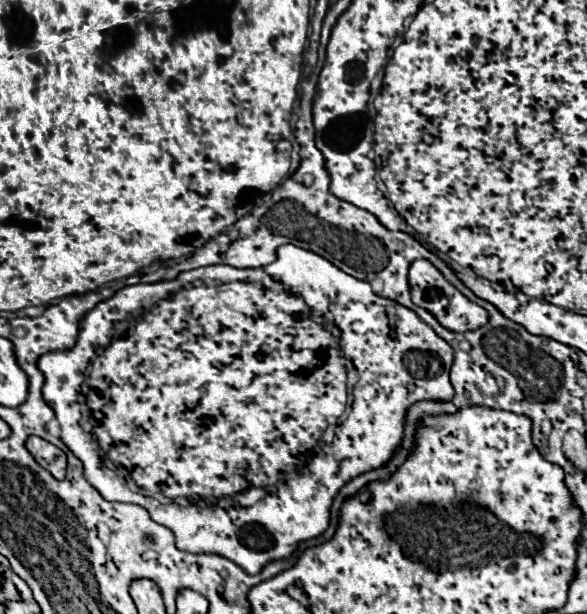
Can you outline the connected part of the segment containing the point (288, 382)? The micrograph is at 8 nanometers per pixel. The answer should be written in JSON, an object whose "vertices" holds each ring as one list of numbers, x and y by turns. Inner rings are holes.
{"vertices":[[282,245,282,247,280,247,280,249,278,249,278,259,276,259,276,261,274,261,274,263,270,263,270,265,266,265,266,267,264,267,264,269,234,269,234,267,230,267,230,265,208,265,208,267,200,267,200,268,197,268,197,269,192,269,192,271,184,271,184,273,180,273,180,275,178,275,178,277,176,277,176,279,172,279,172,281,160,281,160,283,138,283,138,285,130,285,130,287,124,287,124,289,120,289,120,291,116,291,116,295,112,295,112,297,110,297,110,299,106,299,106,301,100,301,100,303,98,303,98,305,96,305,96,307,94,307,94,309,90,309,90,311,88,311,88,313,86,313,86,315,84,315,84,317,82,317,82,321,80,321,80,333,78,333,78,341,76,341,76,345,74,345,74,347,72,347,72,349,68,349,68,351,52,351,52,353,44,353,44,355,42,355,42,357,40,357,40,359,38,359,38,363,36,363,36,365,38,365,38,369,40,369,40,371,42,371,42,375,44,375,44,387,42,387,42,397,44,397,44,401,46,401,46,403,48,403,48,405,50,405,50,407,52,407,52,409,54,409,54,413,56,413,56,419,58,419,58,423,60,423,60,427,62,427,62,435,60,435,60,439,62,439,62,441,64,441,64,445,66,445,66,447,68,447,68,449,70,449,70,451,72,451,72,453,74,453,74,455,76,455,76,457,78,457,78,459,80,459,80,461,82,461,82,463,84,463,84,475,86,475,86,479,88,479,88,481,90,481,90,483,92,483,92,487,94,487,94,489,96,489,96,491,98,491,98,493,100,493,100,495,102,495,102,497,104,497,104,499,106,499,106,501,120,501,120,503,134,503,134,505,140,505,140,507,144,507,144,509,146,509,146,511,148,511,148,515,150,515,150,517,152,517,152,519,154,519,154,521,156,521,156,523,160,523,160,525,164,525,164,527,168,527,168,529,170,529,170,531,172,531,172,533,174,533,174,535,176,535,176,547,178,547,178,549,182,549,182,551,188,551,188,553,214,553,214,555,222,555,222,557,226,557,226,559,230,559,230,561,234,561,234,563,236,563,236,565,238,565,238,567,242,567,242,569,244,569,244,571,246,571,246,573,248,573,248,575,256,575,256,573,260,573,260,571,262,571,262,569,264,569,264,567,266,567,266,565,268,565,268,563,272,563,272,561,280,561,280,559,286,559,286,557,290,557,290,555,292,555,292,553,294,553,294,549,296,549,296,547,298,547,298,545,300,545,300,543,304,543,304,541,308,541,308,539,314,539,314,537,320,537,320,535,322,535,322,533,324,533,324,531,326,531,326,529,328,529,328,523,330,523,330,507,332,507,332,501,334,501,334,497,336,497,336,495,338,495,338,491,340,491,340,487,342,487,342,485,344,485,344,483,348,483,348,481,350,481,350,479,354,479,354,477,358,477,358,475,360,475,360,473,366,473,366,471,372,471,372,469,380,469,380,467,382,467,382,465,386,465,386,463,388,463,388,461,390,461,390,459,392,459,392,455,394,455,394,453,396,453,396,451,398,451,398,449,400,449,400,445,402,445,402,435,404,435,404,425,406,425,406,411,408,411,408,409,410,409,410,407,412,407,412,403,418,403,418,401,442,401,442,403,446,403,446,401,452,401,452,397,454,397,454,387,452,387,452,383,450,383,450,377,448,377,448,373,450,373,450,367,452,367,452,355,454,355,454,351,452,351,452,347,450,347,450,345,448,345,448,343,446,343,446,341,444,341,444,339,442,339,442,337,438,337,438,335,436,335,436,333,434,333,434,331,432,331,432,329,430,329,430,327,428,327,428,325,426,325,426,323,424,323,424,321,422,321,422,319,420,319,420,317,418,317,418,315,416,315,416,313,414,313,414,311,412,311,412,309,406,309,406,307,400,307,400,303,392,303,392,301,390,301,390,299,384,299,384,297,380,297,380,295,376,295,376,293,374,293,374,291,372,291,372,287,370,287,370,283,366,283,366,281,360,281,360,279,356,279,356,277,352,277,352,275,348,275,348,273,344,273,344,271,340,271,340,269,338,269,338,267,334,267,334,265,332,265,332,263,330,263,330,261,328,261,328,259,324,259,324,257,322,257,322,255,316,255,316,253,312,253,312,251,308,251,308,249,302,249,302,247,296,247,296,245],[308,307,310,307,310,309,314,309,314,311,316,311,316,313,322,313,322,315,324,315,324,321,326,321,326,323,334,323,334,325,338,325,338,329,340,329,340,331,342,331,342,335,340,335,340,337,334,337,334,335,332,335,332,331,330,331,330,329,328,329,328,327,326,327,326,325,324,325,324,323,316,323,316,321,312,321,312,319,310,319,310,315,308,315],[122,321,126,321,126,323,130,323,130,325,128,325,128,327,126,327,126,329,124,329,124,331,122,331,122,333,120,333,120,335,118,335,118,333,116,333,116,331,114,331,114,327,116,327,116,323,122,323],[342,355,344,355,344,357,348,357,348,359,352,359,352,363,354,363,354,367,356,367,356,369,358,369,358,371,360,371,360,381,358,381,358,383,356,383,356,385,354,385,354,391,352,391,352,393,354,393,354,405,352,405,352,411,350,411,350,415,348,415,348,417,346,417,346,421,344,421,344,423,342,423,342,425,338,425,338,427,336,427,336,439,334,439,334,441,332,441,332,445,322,445,322,447,320,447,320,443,322,443,322,435,324,435,324,431,326,431,326,429,328,429,328,427,330,427,330,425,336,425,336,423,338,423,338,419,340,419,340,415,342,415,342,413,344,413,344,409,346,409,346,405,348,405,348,387,346,387,346,379,348,379,348,369,346,369,346,365,344,365,344,363,342,363,342,361,344,361,344,357,342,357],[90,361,94,361,94,363,92,363,92,371,90,371,90,391,88,391,88,395,82,395,82,393,80,393,80,385,82,385,82,381,84,381,84,379,86,379,86,377,84,377,84,371,86,371,86,365,88,365,88,363,90,363],[82,401,86,401,86,405,88,405,88,409,90,409,90,413,94,413,94,415,98,415,98,413,100,413,100,415,102,415,102,419,100,419,100,425,98,425,98,427,102,427,102,429,94,429,94,431,92,431,92,435,88,435,88,433,86,433,86,431,82,431,82,429,80,429,80,427,78,427,78,419,80,419,80,403,82,403],[100,451,104,451,104,453,106,453,106,457,108,457,108,459,110,459,110,461,112,461,112,463,114,463,114,465,116,465,116,467,124,467,124,469,128,469,128,471,130,471,130,477,132,477,132,481,134,481,134,483,136,483,136,485,138,485,138,487,140,487,140,489,148,489,148,491,152,491,152,493,162,493,162,495,164,495,164,497,168,497,168,499,188,499,188,503,182,503,182,505,178,505,178,503,166,503,166,505,160,505,160,503,158,503,158,501,154,501,154,499,150,499,150,497,144,497,144,495,140,495,140,493,134,493,134,491,130,491,130,489,128,489,128,481,126,481,126,477,124,477,124,475,120,475,120,473,116,473,116,471,112,471,112,469,108,469,108,467,104,467,104,465,102,465,102,459,100,459,100,455,98,455,98,453,100,453],[278,483,280,483,280,491,276,491,276,493,272,493,272,495,266,495,266,497,264,497,264,499,262,499,262,501,258,501,258,503,256,503,256,505,254,505,254,507,246,507,246,509,244,509,244,507,238,507,238,509,236,509,236,507,232,507,232,509,228,509,228,511,226,511,226,509,220,509,220,507,216,507,216,501,220,501,220,499,228,499,228,497,232,497,232,495,234,495,234,493,238,493,238,491,244,491,244,489,250,489,250,487,270,487,270,485,278,485]]}

